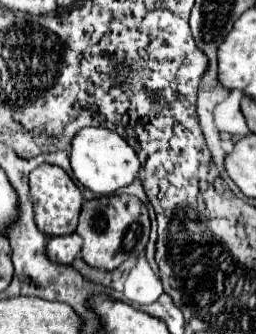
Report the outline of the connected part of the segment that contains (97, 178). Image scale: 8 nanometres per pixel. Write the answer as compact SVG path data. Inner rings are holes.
M83 128L71 142L69 158L75 178L97 196L109 196L115 190L129 186L141 168L141 162L127 140L107 128Z

